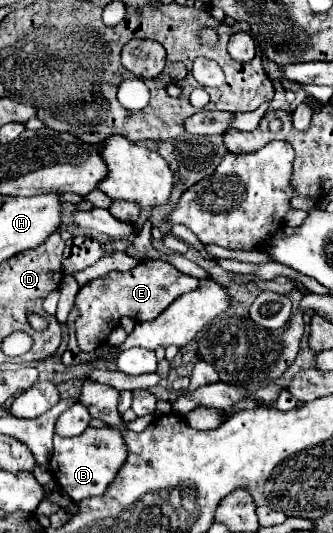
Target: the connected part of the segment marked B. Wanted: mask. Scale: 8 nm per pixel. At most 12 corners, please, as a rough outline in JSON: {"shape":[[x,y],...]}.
{"shape":[[118,428],[54,436],[50,472],[80,502],[128,458]]}

